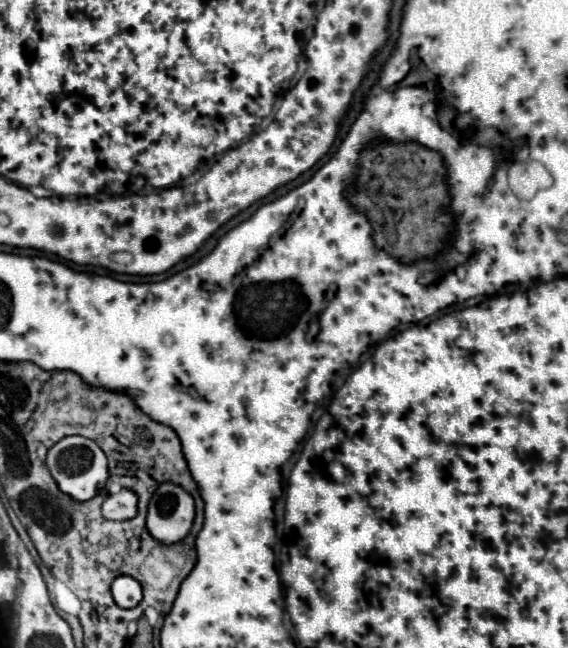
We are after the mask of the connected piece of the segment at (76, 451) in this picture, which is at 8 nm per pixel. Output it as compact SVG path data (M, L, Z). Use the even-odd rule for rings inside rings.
M66 436L60 442L56 442L48 450L46 466L50 468L50 474L56 480L58 488L80 502L94 498L108 480L108 466L102 448L94 440L88 440L84 436Z

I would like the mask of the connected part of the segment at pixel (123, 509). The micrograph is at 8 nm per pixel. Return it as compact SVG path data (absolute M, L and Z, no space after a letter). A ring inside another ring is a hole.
M122 488L118 494L110 494L102 504L102 516L106 520L128 522L138 514L138 494L134 490Z

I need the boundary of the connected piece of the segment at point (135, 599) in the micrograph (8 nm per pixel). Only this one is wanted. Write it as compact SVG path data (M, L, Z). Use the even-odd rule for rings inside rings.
M118 576L112 582L112 596L120 608L134 608L142 600L142 586L130 576Z

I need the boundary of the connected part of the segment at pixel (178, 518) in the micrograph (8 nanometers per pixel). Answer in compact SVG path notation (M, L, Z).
M160 484L148 504L146 526L150 534L164 544L172 544L190 532L192 522L194 498L180 484Z

